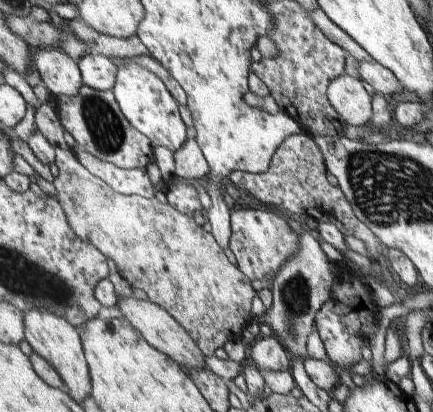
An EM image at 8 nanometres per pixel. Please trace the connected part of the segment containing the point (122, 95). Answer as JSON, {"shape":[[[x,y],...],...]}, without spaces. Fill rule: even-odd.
{"shape":[[[130,59],[118,60],[116,63],[119,67],[117,83],[112,92],[117,98],[122,112],[126,114],[127,121],[130,121],[135,129],[146,134],[155,147],[162,145],[172,152],[177,151],[187,139],[187,133],[185,133],[187,127],[181,121],[177,103],[171,97],[171,93],[167,91],[167,87],[163,85],[163,81]]]}

